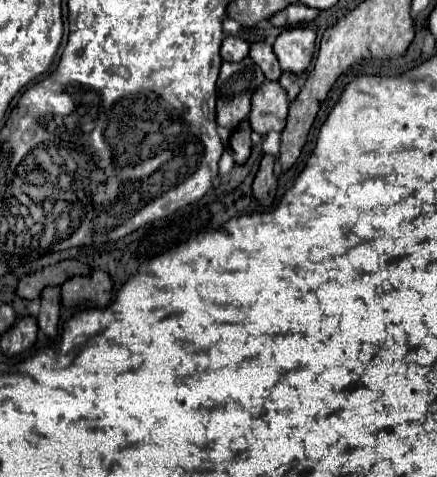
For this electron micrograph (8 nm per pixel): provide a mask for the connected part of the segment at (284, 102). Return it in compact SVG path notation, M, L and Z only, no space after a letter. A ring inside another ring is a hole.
M277 81L263 83L253 95L253 107L249 113L251 129L259 135L267 135L269 131L283 131L287 121L289 99L285 89Z

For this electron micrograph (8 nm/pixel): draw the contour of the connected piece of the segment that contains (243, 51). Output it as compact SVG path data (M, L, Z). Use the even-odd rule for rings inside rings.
M225 37L221 45L223 61L241 61L249 55L249 43L239 37Z

